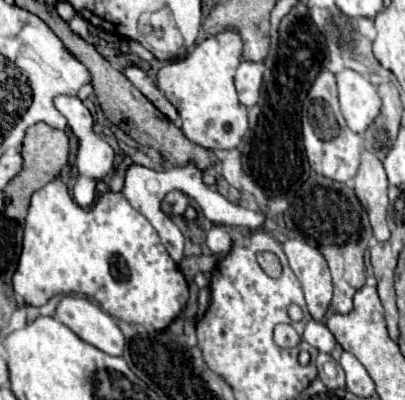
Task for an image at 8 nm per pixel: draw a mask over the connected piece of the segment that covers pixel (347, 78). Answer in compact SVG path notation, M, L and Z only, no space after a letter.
M342 69L336 73L340 111L348 127L356 133L368 129L368 125L380 113L380 97L376 87L352 69Z

